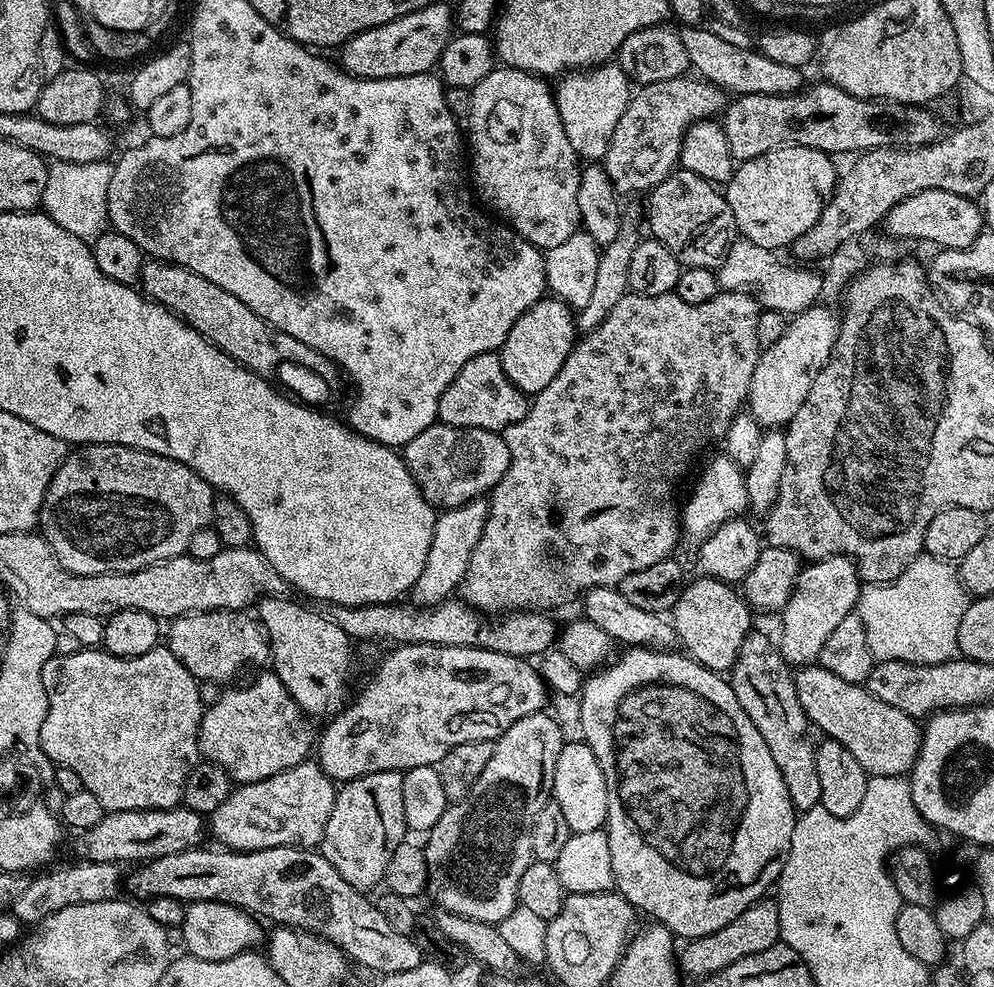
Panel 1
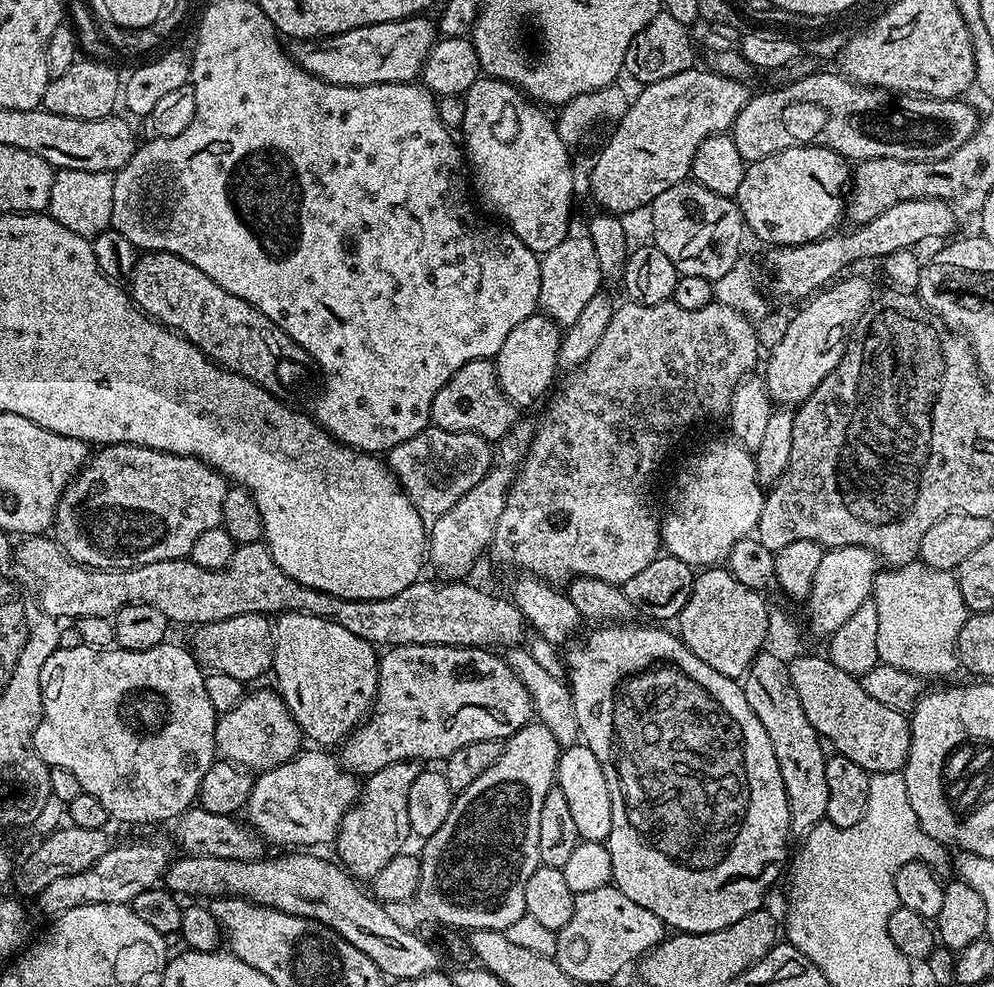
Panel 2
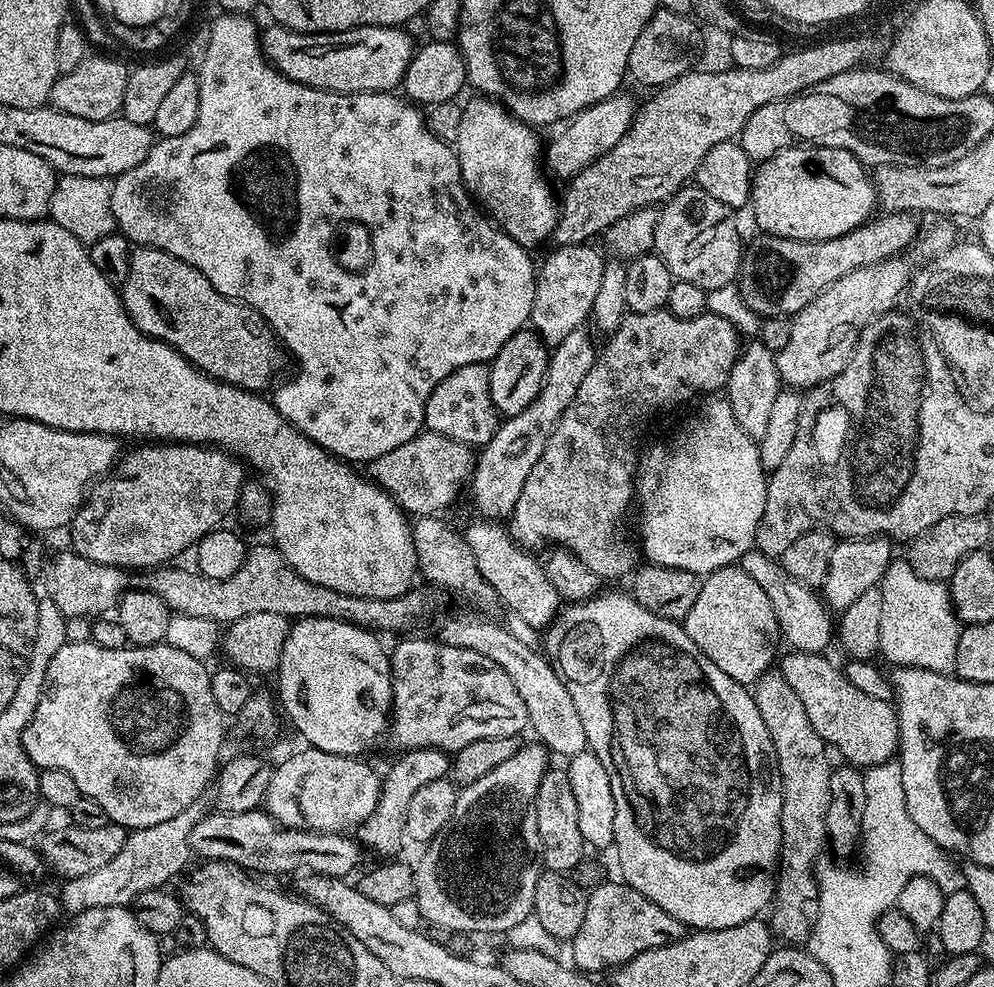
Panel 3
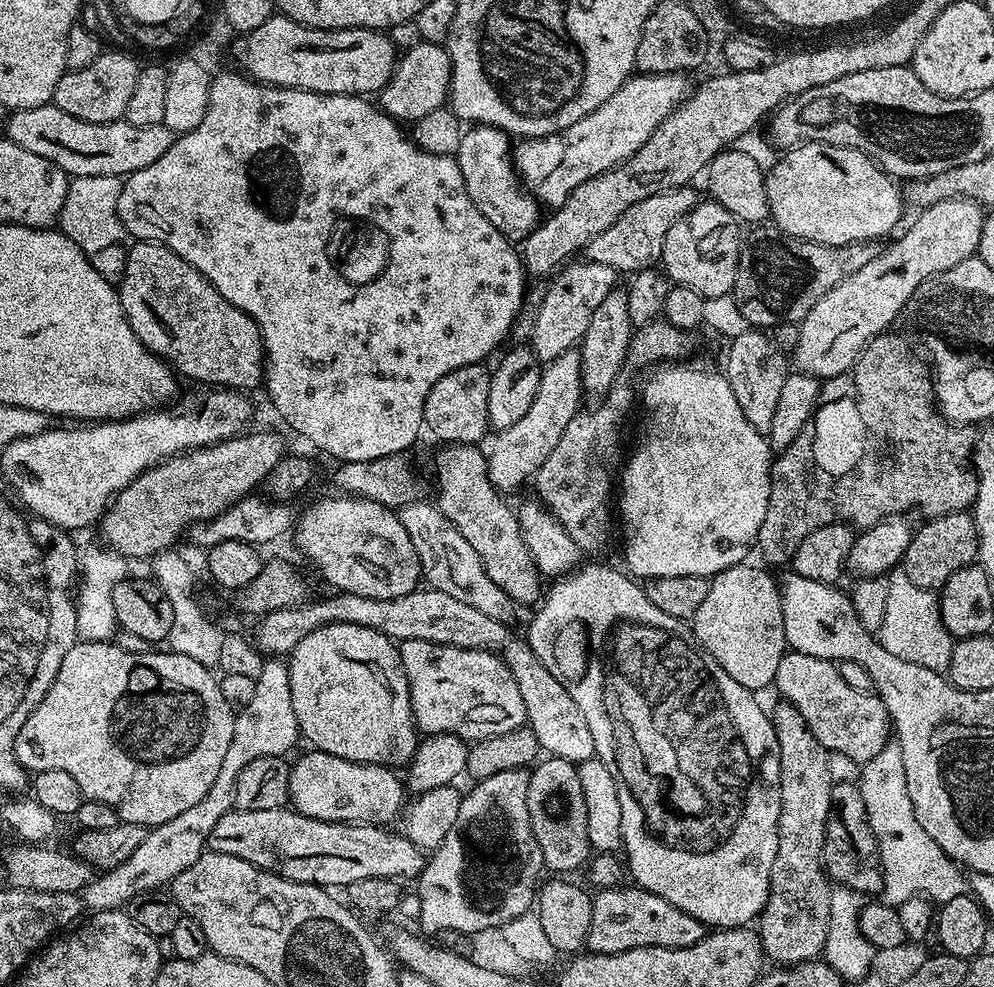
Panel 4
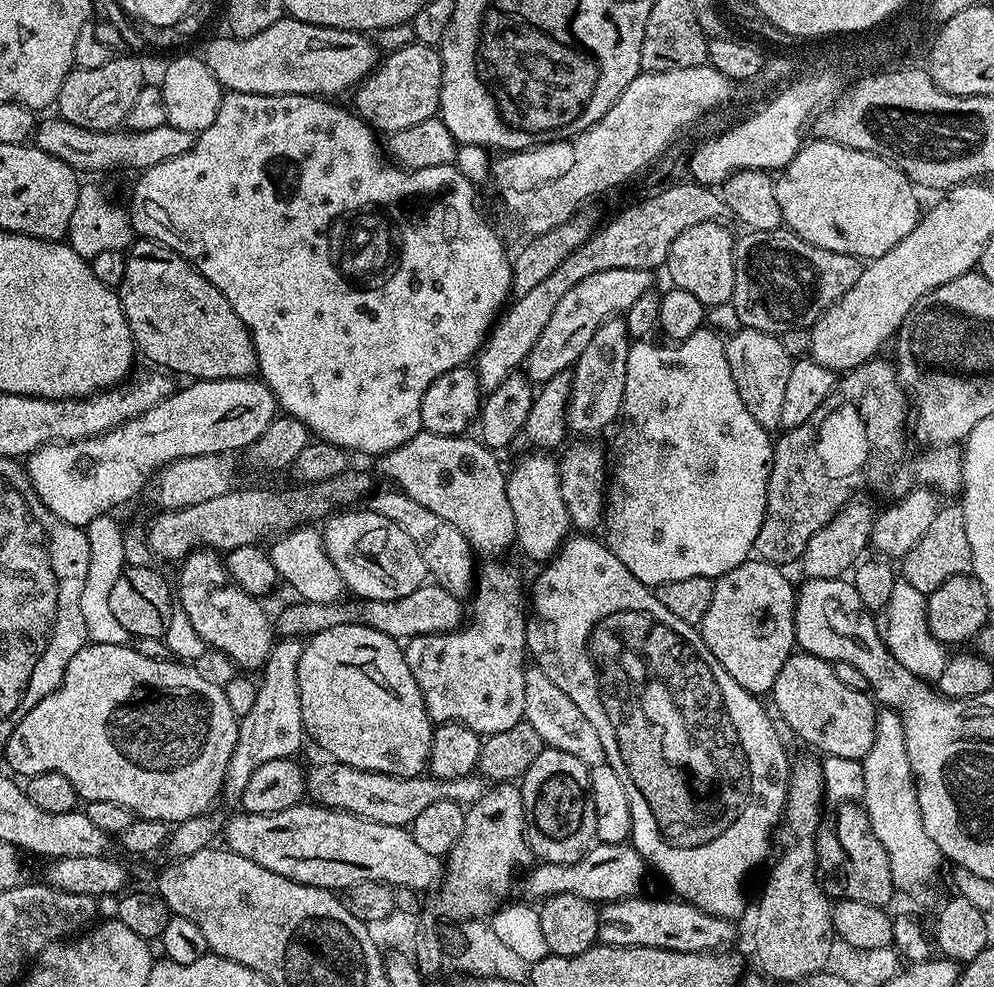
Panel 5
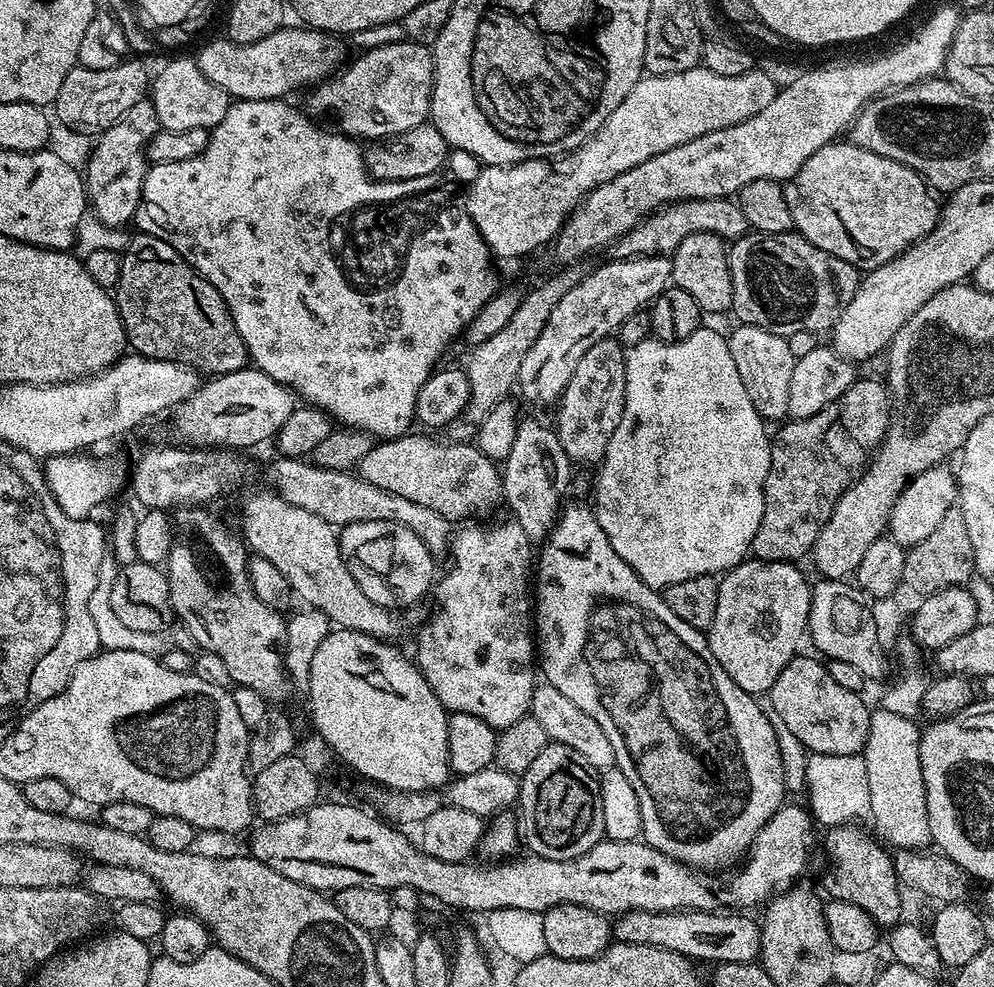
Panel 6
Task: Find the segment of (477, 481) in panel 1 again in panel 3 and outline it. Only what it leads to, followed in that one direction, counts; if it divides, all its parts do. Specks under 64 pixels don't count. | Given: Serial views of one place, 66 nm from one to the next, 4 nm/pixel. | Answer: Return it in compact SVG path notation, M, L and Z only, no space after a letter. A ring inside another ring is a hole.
M422 430L410 442L402 442L402 446L390 450L390 454L382 454L382 458L374 461L374 468L376 468L375 483L379 484L385 492L389 492L405 513L413 517L433 516L443 513L443 508L450 507L463 488L465 491L473 472L476 471L476 456L469 445L454 442L454 438L446 438L442 434Z

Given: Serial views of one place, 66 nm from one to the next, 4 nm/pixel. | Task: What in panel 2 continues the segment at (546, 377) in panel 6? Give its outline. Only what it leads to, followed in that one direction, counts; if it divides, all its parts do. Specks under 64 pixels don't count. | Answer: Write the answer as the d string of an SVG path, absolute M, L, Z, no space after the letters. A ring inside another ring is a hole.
M569 234L562 242L558 242L558 246L554 246L554 250L543 253L540 256L540 273L539 311L561 326L573 324L578 314L582 314L586 302L590 302L590 298L601 291L598 254L594 254L594 242L586 234Z

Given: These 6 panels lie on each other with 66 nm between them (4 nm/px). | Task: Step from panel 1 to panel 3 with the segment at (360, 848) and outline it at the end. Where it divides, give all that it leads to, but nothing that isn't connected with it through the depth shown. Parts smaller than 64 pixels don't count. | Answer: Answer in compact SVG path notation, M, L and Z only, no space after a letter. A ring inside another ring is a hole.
M409 748L401 756L404 757L388 773L383 773L378 806L358 829L359 843L367 851L369 848L377 852L380 858L395 857L392 855L406 844L406 810L410 810L410 798L414 798L414 790L418 790L418 786L426 786L426 782L443 780L450 772L449 753L441 748Z

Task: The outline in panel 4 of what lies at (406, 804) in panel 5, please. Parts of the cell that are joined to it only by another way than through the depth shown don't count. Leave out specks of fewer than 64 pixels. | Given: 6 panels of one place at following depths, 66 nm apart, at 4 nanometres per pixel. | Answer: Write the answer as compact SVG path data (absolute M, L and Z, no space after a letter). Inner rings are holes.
M308 750L291 765L288 773L288 798L291 807L304 816L318 818L322 822L338 822L339 824L374 824L377 826L391 825L396 815L405 811L404 792L406 784L403 779L395 776L391 767L383 764L359 764L346 758L338 758L334 754L326 754Z

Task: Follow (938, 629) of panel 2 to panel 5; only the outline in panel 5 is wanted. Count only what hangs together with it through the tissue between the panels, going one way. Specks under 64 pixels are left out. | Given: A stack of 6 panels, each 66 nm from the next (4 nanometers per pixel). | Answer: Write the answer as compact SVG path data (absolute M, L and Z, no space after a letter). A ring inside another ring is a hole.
M903 578L897 579L894 594L890 594L886 615L888 617L882 620L882 635L890 654L894 654L894 658L898 658L898 662L902 662L906 670L910 670L921 680L938 682L946 670L950 652L938 638L934 638L930 630L925 593L914 590L914 586L910 586L910 582L906 582Z

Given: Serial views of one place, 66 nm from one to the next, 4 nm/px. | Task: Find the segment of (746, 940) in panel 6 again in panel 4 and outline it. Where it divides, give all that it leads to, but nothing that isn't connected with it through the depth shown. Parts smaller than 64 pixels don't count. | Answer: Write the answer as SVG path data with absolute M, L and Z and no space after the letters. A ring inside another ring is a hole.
M613 886L595 893L592 906L593 917L587 936L587 947L592 952L618 954L622 950L634 950L642 946L659 948L685 948L694 946L706 934L706 926L698 918L690 918L686 910L678 910L666 898L647 892L639 886L624 888Z

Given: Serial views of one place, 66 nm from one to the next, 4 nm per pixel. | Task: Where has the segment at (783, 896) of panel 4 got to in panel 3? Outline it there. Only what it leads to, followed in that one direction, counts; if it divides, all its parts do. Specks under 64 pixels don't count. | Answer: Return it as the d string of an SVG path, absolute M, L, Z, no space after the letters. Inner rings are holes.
M779 670L760 675L754 685L754 695L758 714L762 714L762 722L766 722L766 730L770 730L770 742L774 742L782 782L780 862L770 927L777 941L800 946L807 941L816 921L816 866L828 839L826 810L830 810L830 774L833 769L825 759L824 739L814 726L810 726L810 718L806 718L798 694L794 694L790 682L786 682Z

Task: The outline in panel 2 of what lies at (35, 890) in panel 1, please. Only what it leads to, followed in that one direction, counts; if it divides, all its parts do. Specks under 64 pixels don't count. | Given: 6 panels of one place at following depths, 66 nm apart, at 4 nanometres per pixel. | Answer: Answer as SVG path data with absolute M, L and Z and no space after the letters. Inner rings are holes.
M136 840L133 844L122 844L118 848L112 846L108 853L88 870L50 882L50 886L40 892L38 903L48 918L61 916L66 910L74 910L74 906L131 905L132 900L142 894L142 890L156 888L163 881L173 859L172 848L164 840Z

